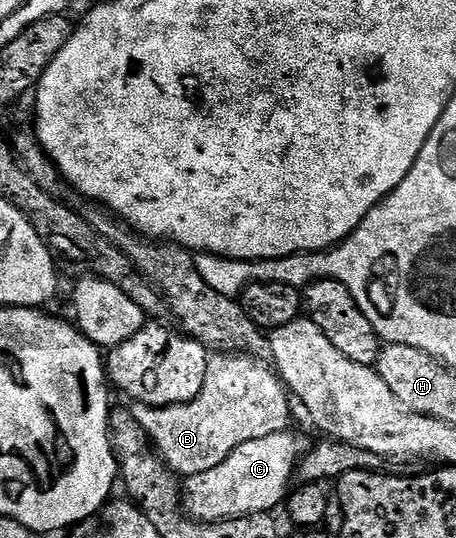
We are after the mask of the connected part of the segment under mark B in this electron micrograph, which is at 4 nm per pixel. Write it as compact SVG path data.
M209 354L206 381L202 381L202 393L194 401L169 407L136 405L131 408L132 416L142 425L149 444L169 471L180 477L206 473L206 469L222 465L238 445L289 428L290 392L275 370L265 363L253 355Z

